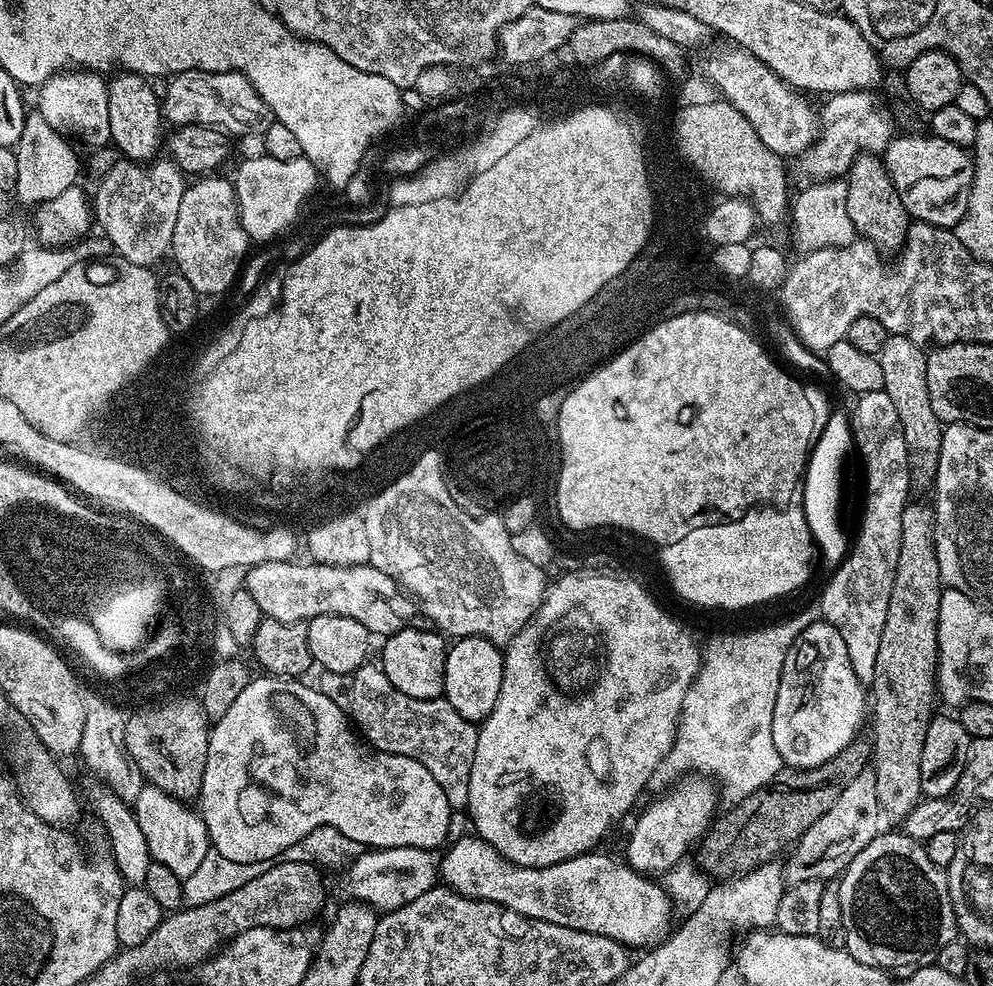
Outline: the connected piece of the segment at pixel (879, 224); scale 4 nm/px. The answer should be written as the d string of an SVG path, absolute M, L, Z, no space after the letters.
M862 152L856 156L847 177L846 210L857 230L883 253L896 253L904 247L908 237L911 216L889 175L884 159L877 153Z

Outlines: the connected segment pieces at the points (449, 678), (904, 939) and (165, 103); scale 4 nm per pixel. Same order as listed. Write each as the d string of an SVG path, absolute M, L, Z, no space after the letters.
M477 636L462 637L451 641L448 653L446 654L446 666L444 667L444 694L443 699L450 702L450 706L454 706L454 710L458 710L458 714L462 714L462 718L473 722L483 722L490 714L490 710L494 710L494 702L498 702L498 690L502 690L502 670L504 669L504 653L495 644L488 640L480 639Z
M881 831L878 836L873 838L868 846L849 863L849 866L839 877L840 885L840 901L842 902L842 922L846 930L846 942L844 948L854 958L858 958L858 962L866 962L866 966L874 966L875 968L883 968L885 970L893 970L892 968L904 968L903 970L915 970L921 966L935 965L938 954L942 954L944 947L950 941L957 939L958 929L956 927L956 915L954 914L954 906L950 902L950 890L948 889L948 877L945 869L934 866L934 862L930 862L927 847L921 841L912 840L903 831L897 832Z
M180 72L162 88L162 116L169 125L209 124L229 137L259 133L269 123L266 102L248 85L241 72Z

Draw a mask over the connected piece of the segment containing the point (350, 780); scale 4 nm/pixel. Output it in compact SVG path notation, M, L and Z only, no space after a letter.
M260 674L260 677L249 679L246 690L242 690L242 694L238 694L238 699L230 705L230 710L226 710L226 714L222 714L222 718L215 721L211 725L208 734L208 753L206 754L206 770L202 774L202 786L200 787L200 795L198 797L198 811L200 817L204 820L204 825L208 831L208 843L213 849L216 849L218 854L222 854L225 858L230 858L233 862L238 863L254 863L264 862L266 859L275 861L277 858L283 857L284 851L288 847L294 846L300 839L306 838L308 834L315 827L320 826L334 826L346 834L348 838L352 838L354 842L358 842L360 845L367 846L369 849L374 848L426 848L429 850L439 849L439 844L443 845L445 841L449 839L447 834L447 827L454 821L454 810L450 806L450 802L446 802L446 794L442 790L442 786L438 786L438 782L434 779L434 774L430 774L430 770L426 770L426 766L422 766L422 762L418 762L414 758L406 758L402 754L390 754L389 752L378 752L371 744L365 742L358 735L357 729L350 723L349 717L346 715L345 709L340 708L327 696L324 692L319 692L316 688L311 688L308 684L303 684L305 681L300 678L285 678L282 676L269 676L267 674Z

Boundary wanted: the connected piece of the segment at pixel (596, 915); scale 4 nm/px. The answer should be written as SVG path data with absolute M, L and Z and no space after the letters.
M475 834L462 836L453 839L447 845L448 853L440 856L438 876L452 891L462 894L466 898L494 902L498 906L514 910L526 918L550 922L554 926L566 926L570 930L605 936L614 942L623 944L628 950L633 950L632 948L651 949L667 940L670 935L670 929L673 927L672 912L674 913L672 899L668 897L668 893L657 881L656 884L652 881L655 879L649 878L645 873L635 872L623 859L615 860L612 856L603 856L600 850L593 850L558 862L554 866L527 868L518 866L502 854L498 854L498 850L494 850L494 846L486 843L481 836Z

